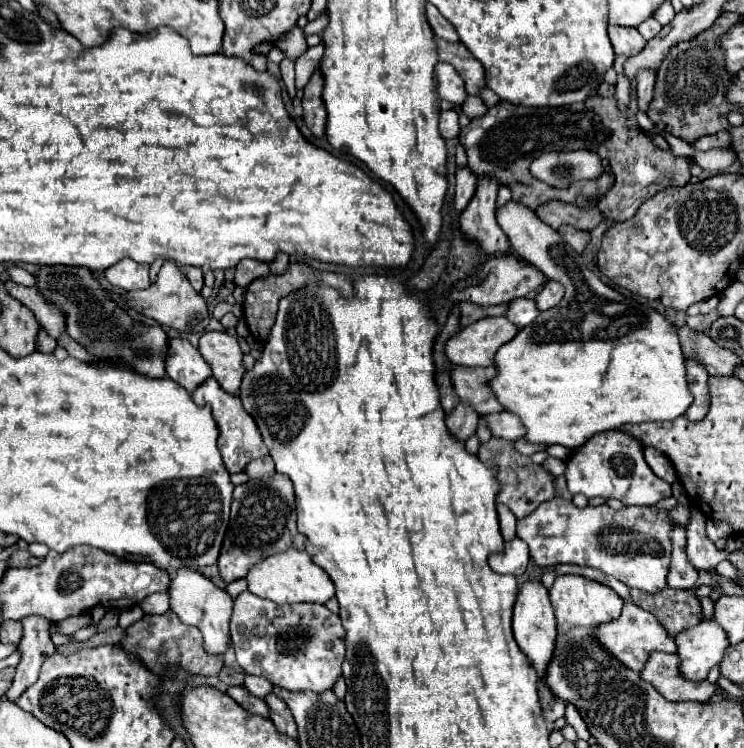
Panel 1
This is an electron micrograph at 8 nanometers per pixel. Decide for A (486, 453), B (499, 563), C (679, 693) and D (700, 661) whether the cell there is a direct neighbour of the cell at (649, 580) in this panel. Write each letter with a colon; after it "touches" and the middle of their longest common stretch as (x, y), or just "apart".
A: touches (536, 508)
B: touches (527, 545)
C: apart
D: apart

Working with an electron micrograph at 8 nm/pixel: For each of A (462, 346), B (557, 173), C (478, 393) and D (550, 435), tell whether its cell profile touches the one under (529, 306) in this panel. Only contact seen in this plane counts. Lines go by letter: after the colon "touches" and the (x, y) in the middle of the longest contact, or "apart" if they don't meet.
A: touches (512, 322)
B: apart
C: apart
D: touches (532, 322)

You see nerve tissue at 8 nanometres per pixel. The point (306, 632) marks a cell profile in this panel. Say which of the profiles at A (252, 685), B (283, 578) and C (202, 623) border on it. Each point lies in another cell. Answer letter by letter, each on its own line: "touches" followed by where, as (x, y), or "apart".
A: touches (263, 676)
B: touches (284, 603)
C: touches (229, 622)

